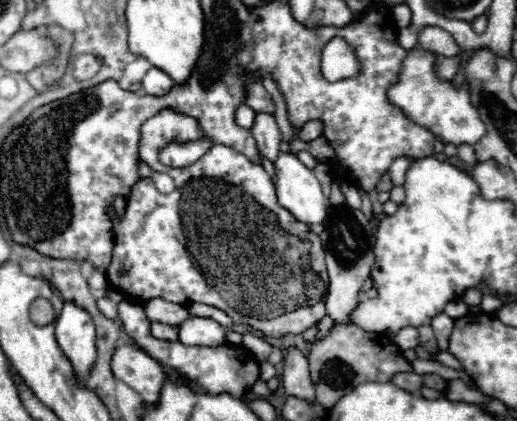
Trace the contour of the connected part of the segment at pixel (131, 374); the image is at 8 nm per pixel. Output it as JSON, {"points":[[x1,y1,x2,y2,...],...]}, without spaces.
{"points":[[134,344,114,352,112,372,120,382,134,388,146,404,156,404,160,400,160,392,168,380,164,366]]}

